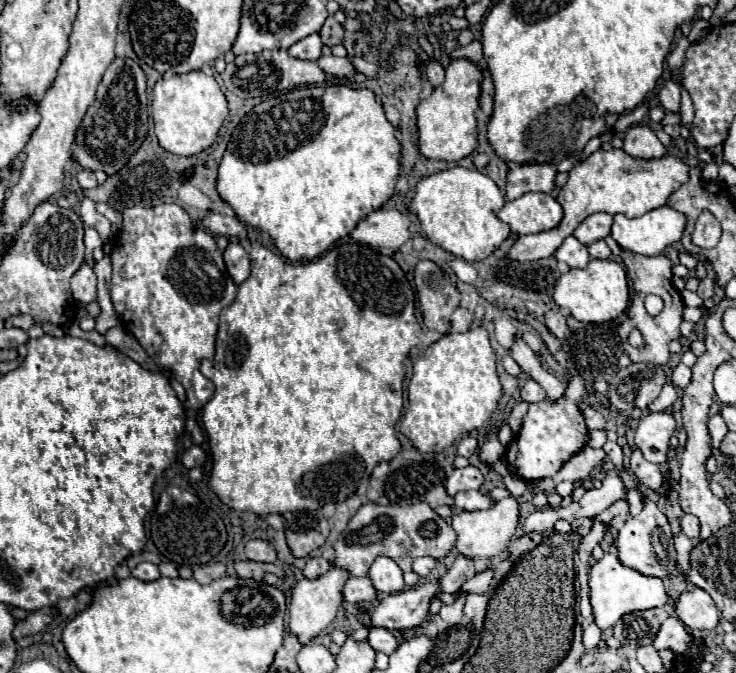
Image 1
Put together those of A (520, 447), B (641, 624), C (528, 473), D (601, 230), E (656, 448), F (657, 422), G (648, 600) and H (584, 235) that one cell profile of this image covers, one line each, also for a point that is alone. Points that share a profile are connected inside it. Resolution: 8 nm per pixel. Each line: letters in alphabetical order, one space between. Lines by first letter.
A C
B
D H
E F
G

